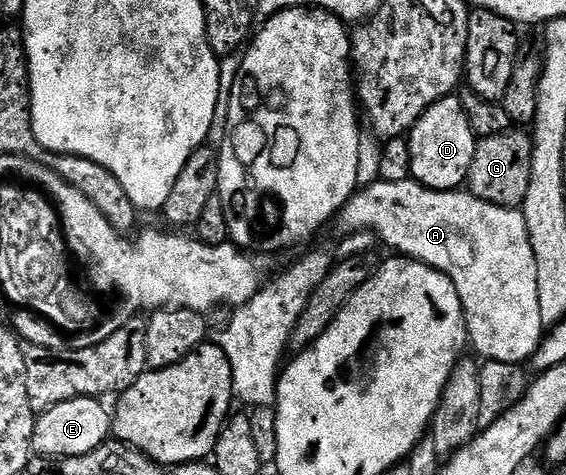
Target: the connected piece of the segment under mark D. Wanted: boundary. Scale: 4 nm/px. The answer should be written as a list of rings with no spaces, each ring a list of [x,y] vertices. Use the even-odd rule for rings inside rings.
[[[449,95],[433,103],[412,126],[407,141],[411,180],[438,191],[459,190],[465,184],[478,138],[472,132],[459,96]]]

